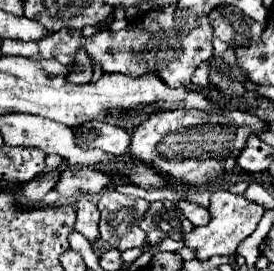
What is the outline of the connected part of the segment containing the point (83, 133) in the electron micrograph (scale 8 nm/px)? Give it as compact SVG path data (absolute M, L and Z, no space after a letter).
M88 121L74 129L76 143L84 149L98 147L112 155L124 155L132 137L124 127L118 127L108 121Z

